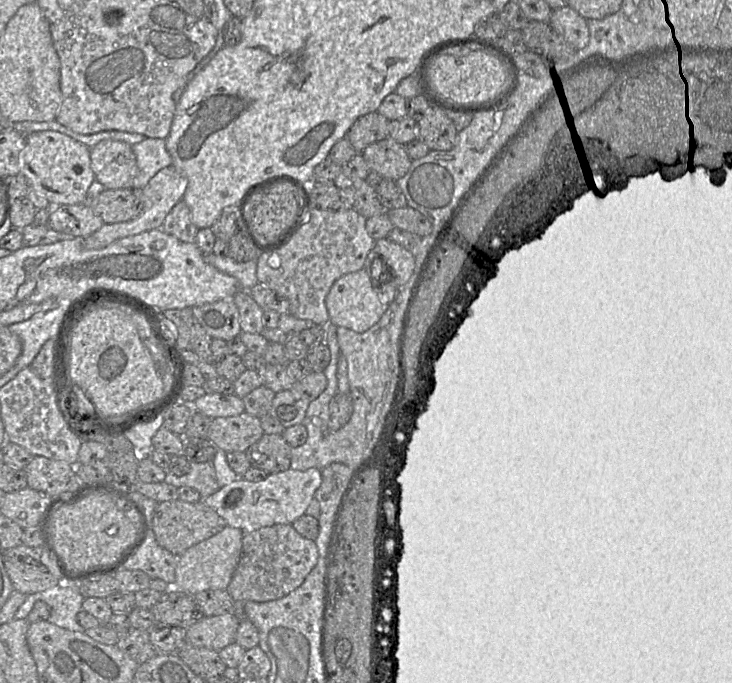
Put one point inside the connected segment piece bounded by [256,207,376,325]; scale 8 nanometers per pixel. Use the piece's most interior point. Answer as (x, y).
(332, 243)

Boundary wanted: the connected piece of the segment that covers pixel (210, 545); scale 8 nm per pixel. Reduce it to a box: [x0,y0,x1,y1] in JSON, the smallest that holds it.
[171,525,244,595]

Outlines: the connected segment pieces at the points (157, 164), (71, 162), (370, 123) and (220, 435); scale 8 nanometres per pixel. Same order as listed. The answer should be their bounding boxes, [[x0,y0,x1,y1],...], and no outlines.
[[132,138,172,188],[21,131,95,206],[346,111,390,153],[208,411,264,452]]

